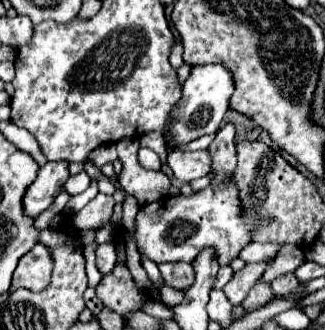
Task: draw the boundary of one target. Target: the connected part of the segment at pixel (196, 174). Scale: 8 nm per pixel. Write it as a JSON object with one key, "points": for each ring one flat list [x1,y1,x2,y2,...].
{"points":[[170,151,167,156,167,164,174,171,174,177,178,181,190,183,194,179,200,179,210,169,210,155,208,151]]}

